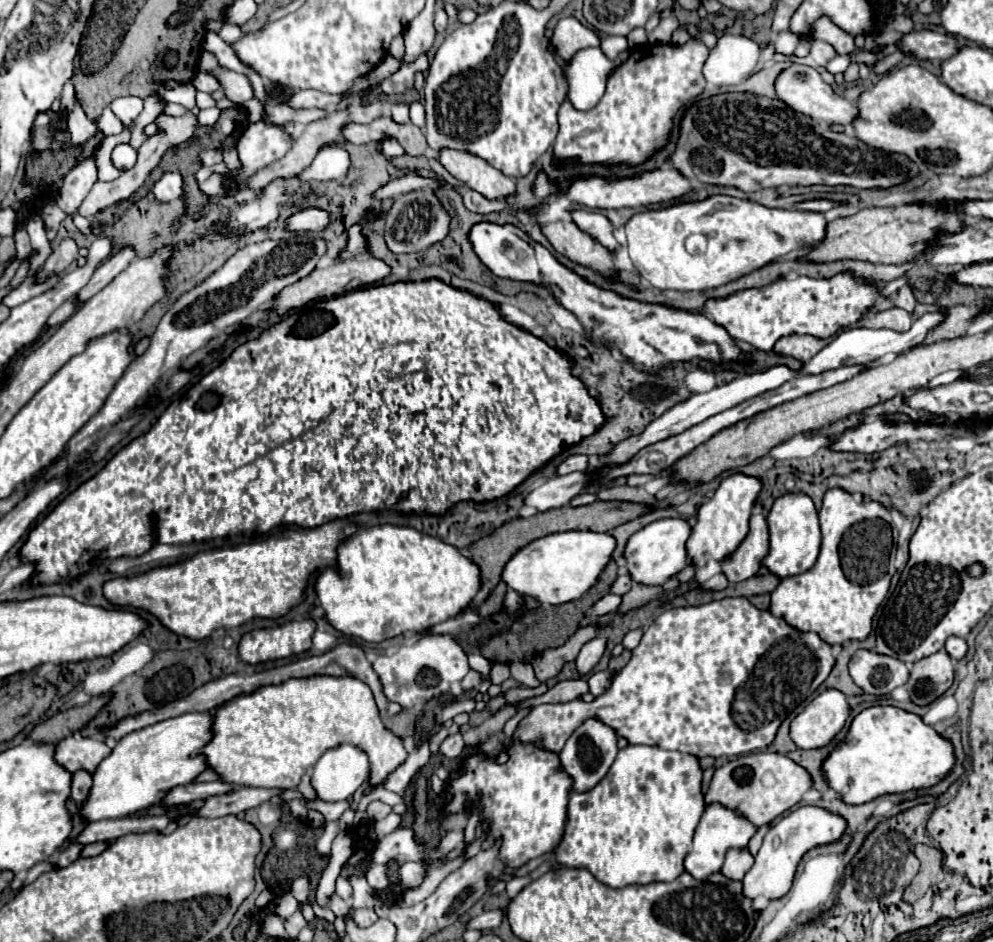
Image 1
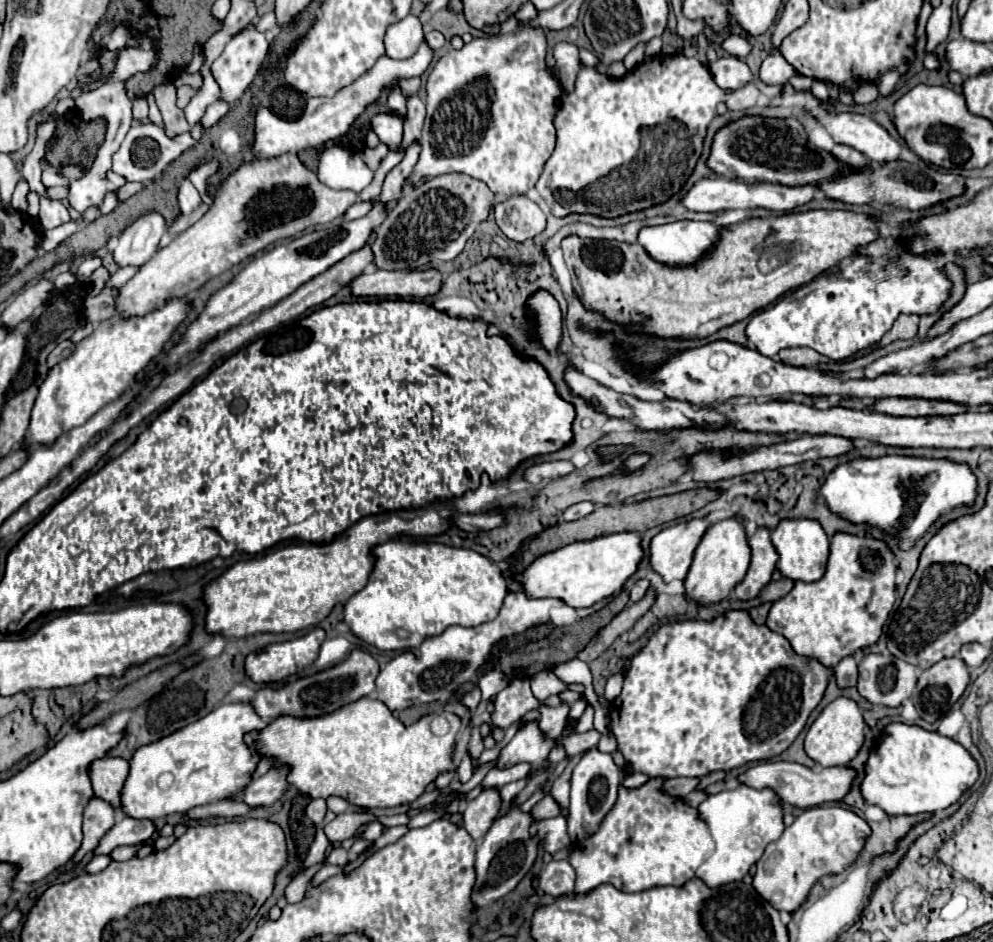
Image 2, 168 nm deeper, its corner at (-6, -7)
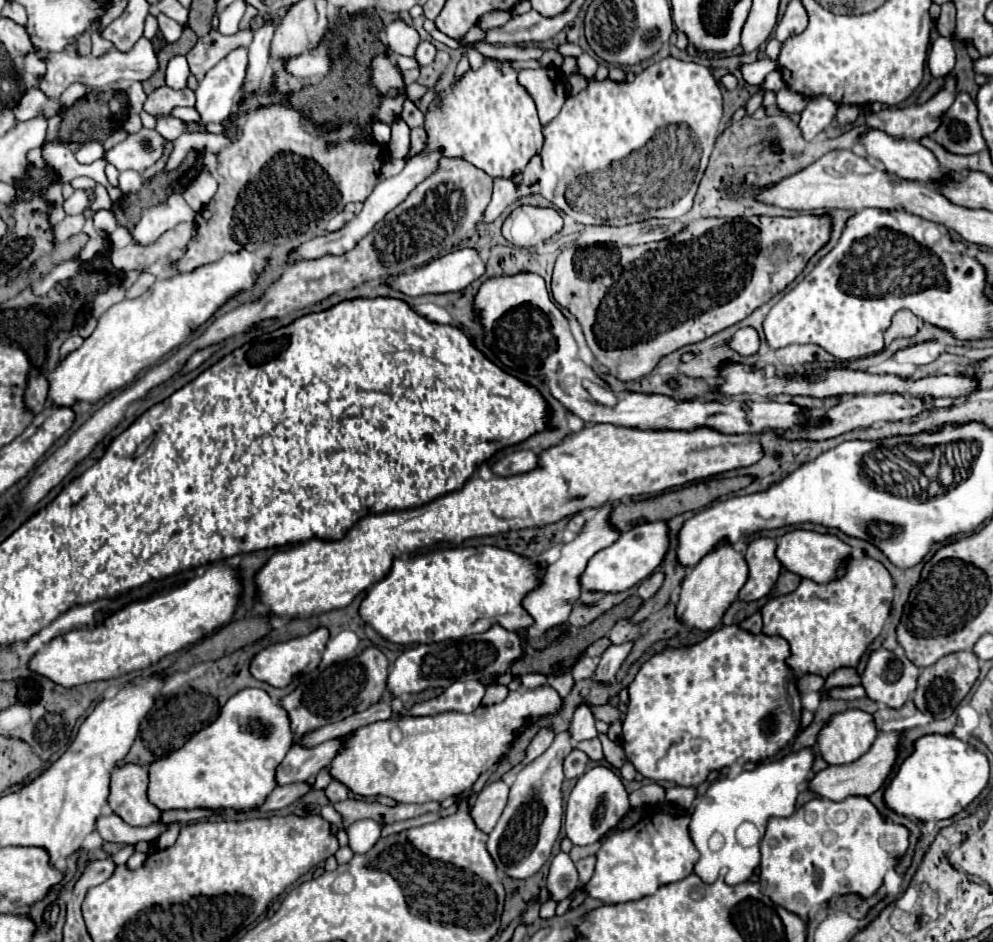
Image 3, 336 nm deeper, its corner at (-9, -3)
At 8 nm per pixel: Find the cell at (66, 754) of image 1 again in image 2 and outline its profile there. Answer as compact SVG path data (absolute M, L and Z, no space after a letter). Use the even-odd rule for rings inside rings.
M111 756L97 758L89 764L89 778L95 796L103 798L113 808L119 808L119 790L127 778L127 760Z

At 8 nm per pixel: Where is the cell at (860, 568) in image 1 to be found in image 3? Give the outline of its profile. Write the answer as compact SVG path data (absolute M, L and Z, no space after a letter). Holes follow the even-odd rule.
M850 558L848 572L830 584L816 584L812 580L802 580L800 586L786 594L772 598L768 606L762 608L762 620L764 628L762 634L766 636L782 636L790 644L790 658L786 658L786 664L796 674L818 674L822 678L828 678L838 668L856 668L860 664L862 654L866 652L868 644L876 640L876 636L882 632L882 626L888 618L893 600L894 582L888 574L888 570L874 558Z

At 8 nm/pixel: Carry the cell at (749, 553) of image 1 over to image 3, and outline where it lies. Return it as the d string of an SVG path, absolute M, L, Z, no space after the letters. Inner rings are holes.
M756 538L748 544L746 550L746 564L750 568L748 582L740 590L740 600L752 602L764 598L778 574L780 574L780 560L776 558L776 542L772 538Z

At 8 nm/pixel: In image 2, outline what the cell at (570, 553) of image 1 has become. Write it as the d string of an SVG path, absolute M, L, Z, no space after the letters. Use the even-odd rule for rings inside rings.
M633 532L573 542L547 552L529 564L521 574L523 592L527 598L557 598L571 608L587 608L617 592L637 570L641 556L641 538Z

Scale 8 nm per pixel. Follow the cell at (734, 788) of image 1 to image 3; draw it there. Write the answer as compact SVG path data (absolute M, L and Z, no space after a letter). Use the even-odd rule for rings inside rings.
M894 730L894 732L882 732L878 734L876 742L872 744L872 748L856 762L844 764L844 766L828 766L826 770L818 772L812 782L810 782L810 790L814 790L816 794L828 798L828 800L844 800L848 796L870 796L876 790L880 790L886 782L886 778L890 776L896 760L898 760L898 744L902 740L902 732Z

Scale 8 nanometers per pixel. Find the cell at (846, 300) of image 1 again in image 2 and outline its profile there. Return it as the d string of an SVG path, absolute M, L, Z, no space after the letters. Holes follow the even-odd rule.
M879 236L873 244L859 248L859 258L851 260L851 270L843 270L843 276L837 274L821 274L809 284L795 288L793 292L779 298L775 304L759 310L749 324L745 326L747 342L753 344L763 356L775 358L783 348L809 346L819 354L831 360L847 360L855 352L875 344L881 336L893 326L899 314L931 314L937 312L939 306L947 300L951 282L943 276L937 258L933 256L913 256L907 252L903 242L897 242L891 236Z

